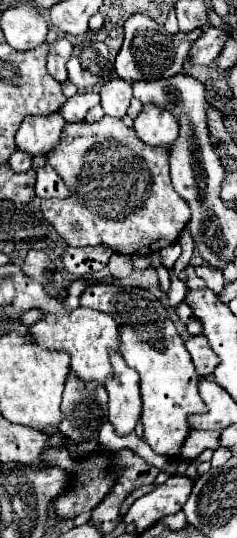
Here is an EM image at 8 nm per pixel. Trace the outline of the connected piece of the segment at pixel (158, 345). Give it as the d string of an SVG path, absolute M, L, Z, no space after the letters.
M95 283L89 285L81 297L81 307L89 307L111 315L121 333L121 353L125 363L133 367L141 377L141 397L143 413L141 423L145 427L145 441L159 455L177 457L179 449L189 433L187 415L205 413L205 403L197 391L197 373L189 351L183 345L181 335L171 321L169 311L157 295L141 287L125 287L115 283Z

